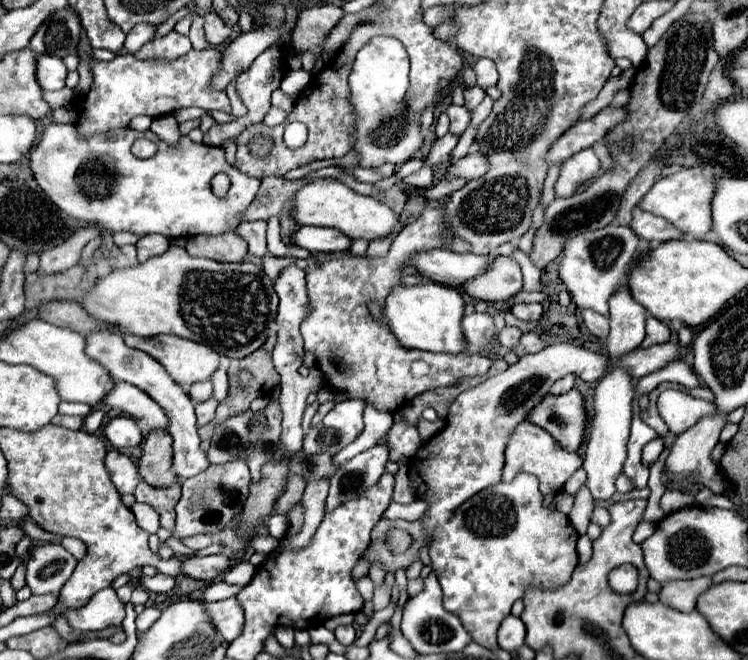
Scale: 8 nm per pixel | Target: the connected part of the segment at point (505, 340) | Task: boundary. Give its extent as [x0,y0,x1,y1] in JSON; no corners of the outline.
[498,326,522,350]

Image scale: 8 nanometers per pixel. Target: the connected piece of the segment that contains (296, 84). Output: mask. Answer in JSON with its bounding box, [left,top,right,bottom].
[282,70,312,96]

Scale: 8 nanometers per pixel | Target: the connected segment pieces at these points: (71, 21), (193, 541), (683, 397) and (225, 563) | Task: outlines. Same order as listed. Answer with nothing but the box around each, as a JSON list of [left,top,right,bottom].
[[30,10,80,58],[182,534,212,550],[658,390,716,434],[180,554,234,582]]

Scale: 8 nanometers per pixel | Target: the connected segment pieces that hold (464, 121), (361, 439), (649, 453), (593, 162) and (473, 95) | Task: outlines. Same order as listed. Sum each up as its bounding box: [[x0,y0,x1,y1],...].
[[446,104,470,136],[334,402,392,464],[642,438,664,466],[556,148,600,196],[464,88,486,113]]

